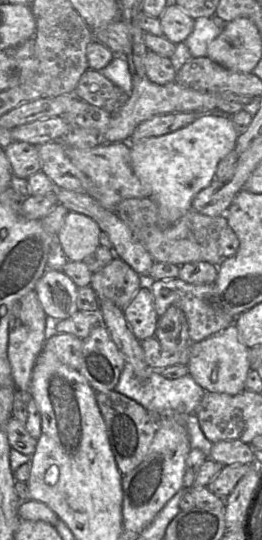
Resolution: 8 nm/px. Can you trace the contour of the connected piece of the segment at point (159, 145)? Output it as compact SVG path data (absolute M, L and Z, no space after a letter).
M220 111L204 113L174 132L130 143L132 168L157 203L162 226L173 225L192 209L194 197L211 184L221 160L235 149L239 134L232 116Z

